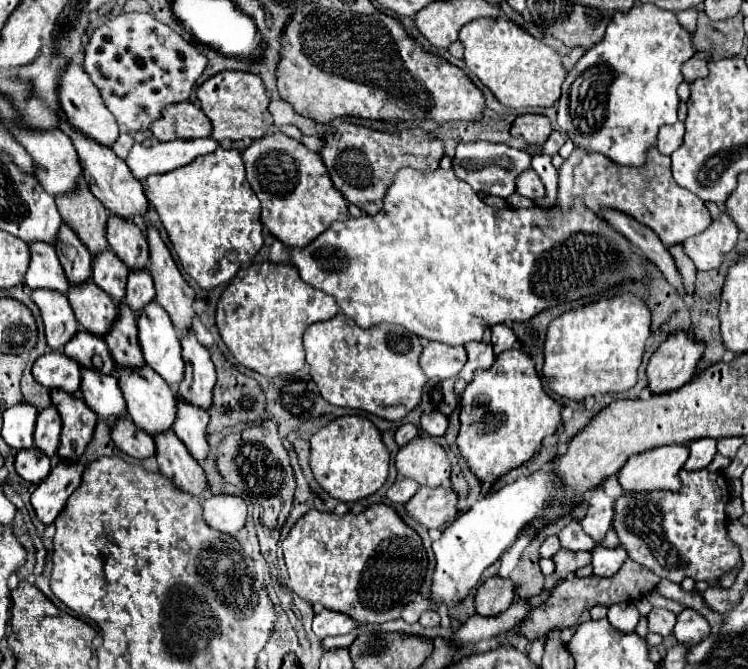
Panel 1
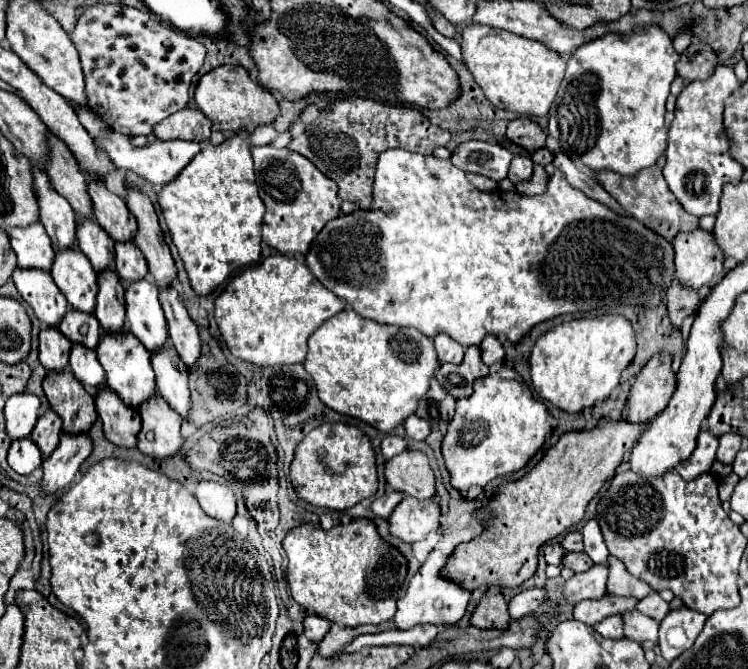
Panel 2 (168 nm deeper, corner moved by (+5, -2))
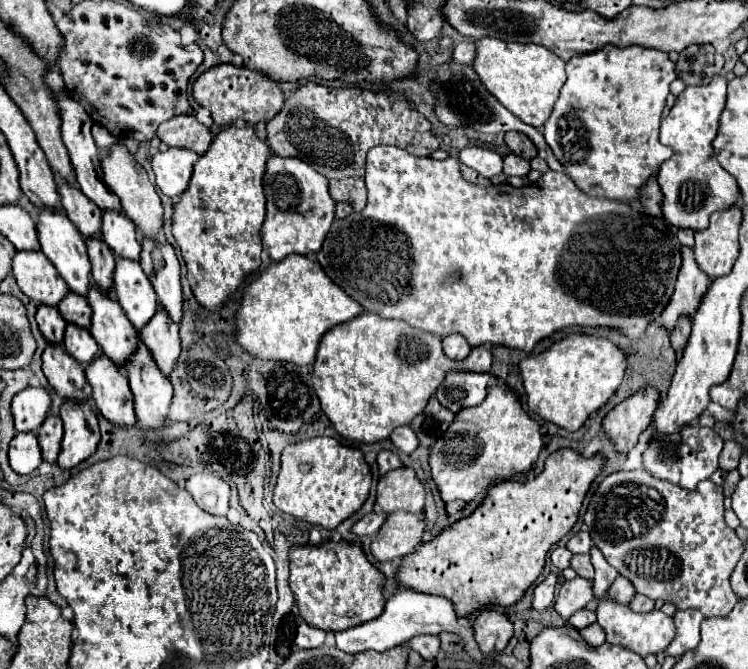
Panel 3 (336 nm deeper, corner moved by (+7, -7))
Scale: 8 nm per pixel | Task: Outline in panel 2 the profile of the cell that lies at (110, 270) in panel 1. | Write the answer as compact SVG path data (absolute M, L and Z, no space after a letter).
M94 217L78 219L76 239L78 239L80 249L88 255L88 259L96 271L104 271L104 267L112 267L114 241L98 225L98 221Z

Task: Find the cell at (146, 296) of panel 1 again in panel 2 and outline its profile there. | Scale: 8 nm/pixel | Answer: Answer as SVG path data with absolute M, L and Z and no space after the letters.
M134 241L116 243L116 273L126 281L146 277L148 263Z

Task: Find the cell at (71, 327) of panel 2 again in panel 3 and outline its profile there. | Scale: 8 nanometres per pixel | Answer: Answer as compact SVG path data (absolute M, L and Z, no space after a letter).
M68 294L62 304L58 304L58 310L62 312L62 318L68 324L74 324L78 328L90 328L90 304L86 298L78 296L78 294Z

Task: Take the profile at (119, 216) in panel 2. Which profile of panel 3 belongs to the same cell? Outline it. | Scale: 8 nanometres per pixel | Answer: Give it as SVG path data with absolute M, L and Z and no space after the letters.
M54 66L48 70L46 74L46 84L50 86L50 90L56 94L58 98L58 106L60 106L60 118L62 118L62 140L64 140L64 146L68 148L68 154L70 154L70 160L74 164L74 170L76 170L76 176L78 176L78 186L80 190L94 202L98 204L100 210L122 210L120 206L120 200L118 196L114 196L114 192L110 192L110 188L106 188L106 182L102 180L102 166L100 166L100 156L98 156L98 148L92 140L92 134L90 134L90 126L94 124L90 120L90 116L86 114L86 110L74 102L72 98L66 98L62 96L64 90L64 80L60 76L60 70Z

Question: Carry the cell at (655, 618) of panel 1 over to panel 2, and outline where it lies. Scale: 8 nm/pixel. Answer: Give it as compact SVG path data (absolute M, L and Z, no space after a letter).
M652 591L652 593L648 593L644 599L640 599L640 601L636 603L636 609L638 609L640 613L656 619L656 621L664 619L664 615L670 611L668 603L666 603L656 591Z

